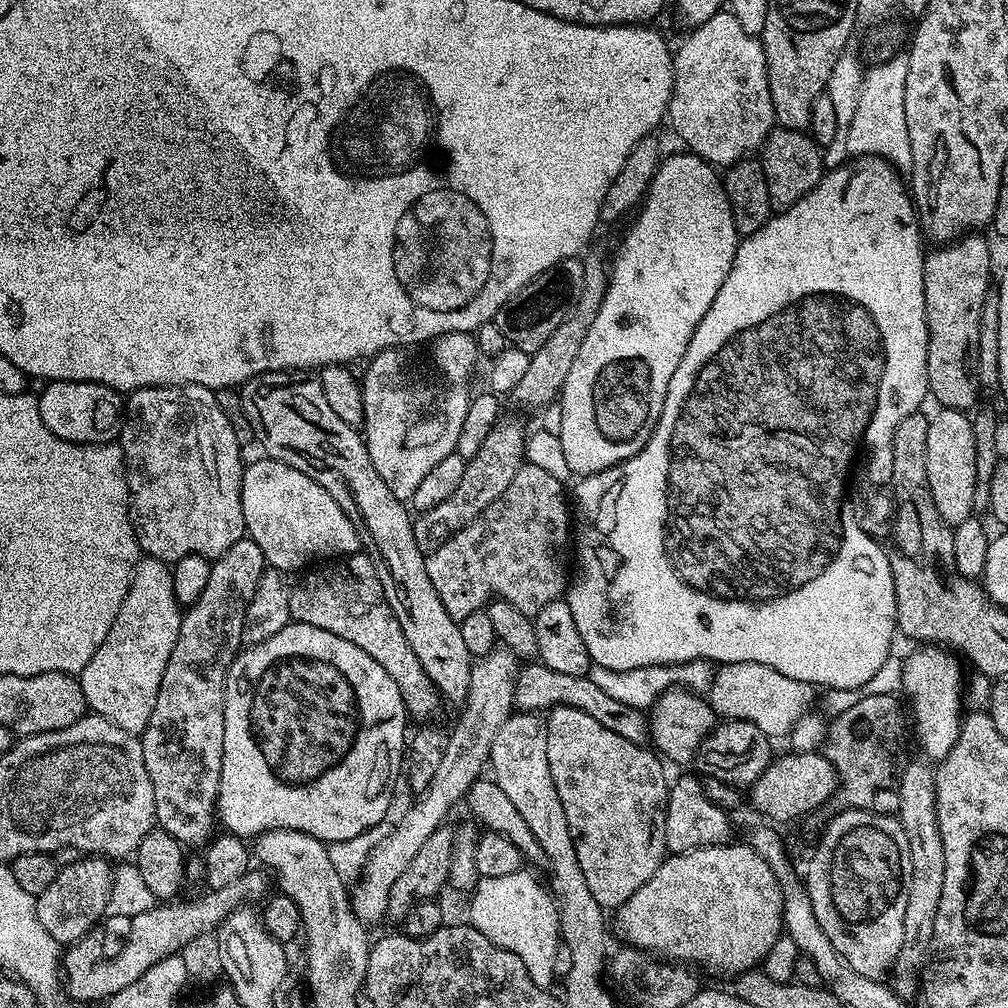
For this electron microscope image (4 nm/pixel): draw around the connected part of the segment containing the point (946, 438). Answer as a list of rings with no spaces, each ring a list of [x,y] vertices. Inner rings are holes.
[[[940,408],[931,413],[926,430],[926,478],[934,506],[938,506],[938,514],[947,524],[955,526],[973,516],[975,446],[969,413],[953,408]]]

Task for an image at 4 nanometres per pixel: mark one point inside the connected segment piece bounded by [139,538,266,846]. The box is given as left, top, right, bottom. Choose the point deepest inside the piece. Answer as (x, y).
(182, 744)

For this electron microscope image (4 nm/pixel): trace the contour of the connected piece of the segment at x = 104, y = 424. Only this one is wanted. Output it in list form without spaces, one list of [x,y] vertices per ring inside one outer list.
[[[54,380],[38,392],[42,422],[58,438],[75,444],[107,444],[120,434],[122,396],[104,384],[81,384],[78,380]]]

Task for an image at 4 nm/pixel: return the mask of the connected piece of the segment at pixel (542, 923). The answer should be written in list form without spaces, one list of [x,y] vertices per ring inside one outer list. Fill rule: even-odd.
[[[527,870],[506,874],[503,878],[477,879],[470,893],[472,917],[470,923],[490,942],[518,954],[528,968],[532,980],[548,982],[556,968],[558,945],[558,913],[555,899],[547,887],[532,880]]]

